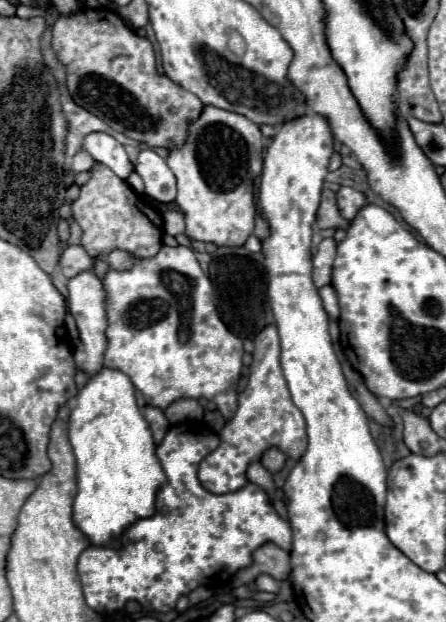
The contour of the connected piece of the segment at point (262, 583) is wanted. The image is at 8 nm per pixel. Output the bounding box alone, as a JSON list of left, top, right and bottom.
[255,575,279,593]

